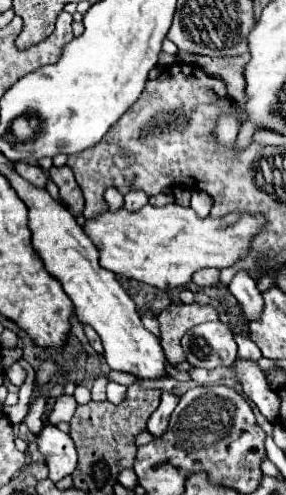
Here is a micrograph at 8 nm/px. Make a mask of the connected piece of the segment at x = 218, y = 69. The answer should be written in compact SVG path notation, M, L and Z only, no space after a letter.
M242 54L236 58L210 58L210 56L198 56L198 66L212 78L220 78L232 100L236 100L240 106L246 104L246 80L244 80L244 66L250 60L250 54Z

